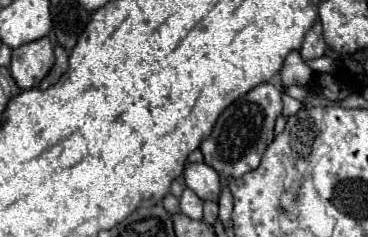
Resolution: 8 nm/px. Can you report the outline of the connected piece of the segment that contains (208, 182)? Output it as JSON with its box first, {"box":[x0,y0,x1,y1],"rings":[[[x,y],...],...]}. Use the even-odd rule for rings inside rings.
{"box":[184,163,220,201],"rings":[[[188,163],[184,171],[186,185],[200,197],[200,199],[210,199],[218,201],[220,195],[220,177],[218,173],[208,167],[206,163]]]}

